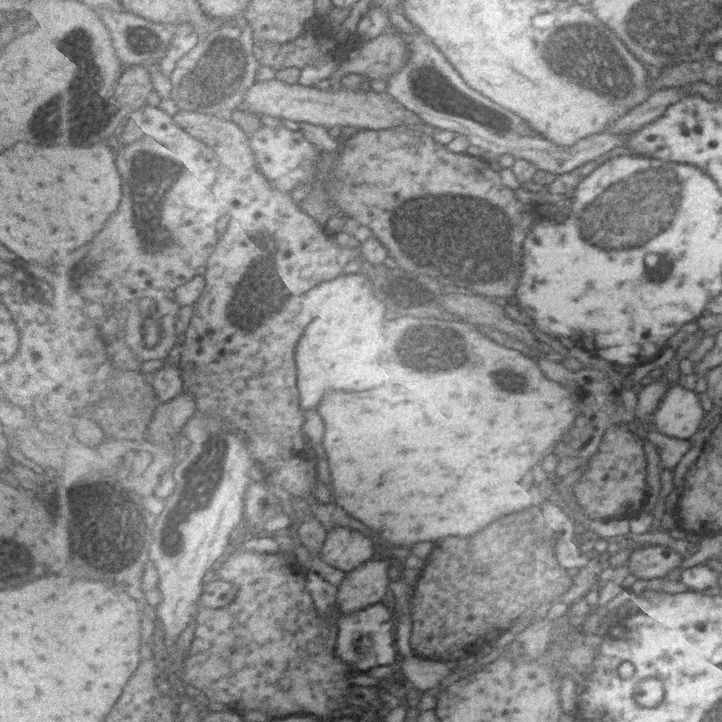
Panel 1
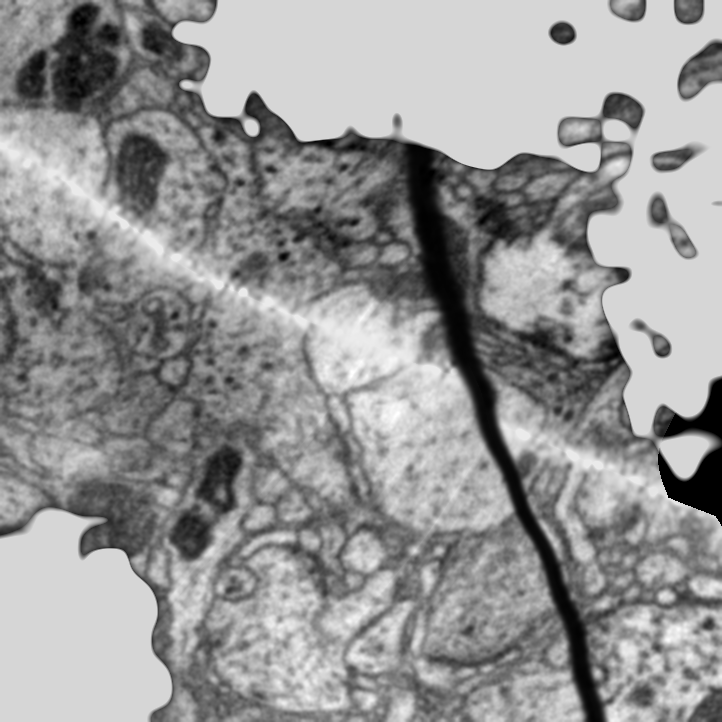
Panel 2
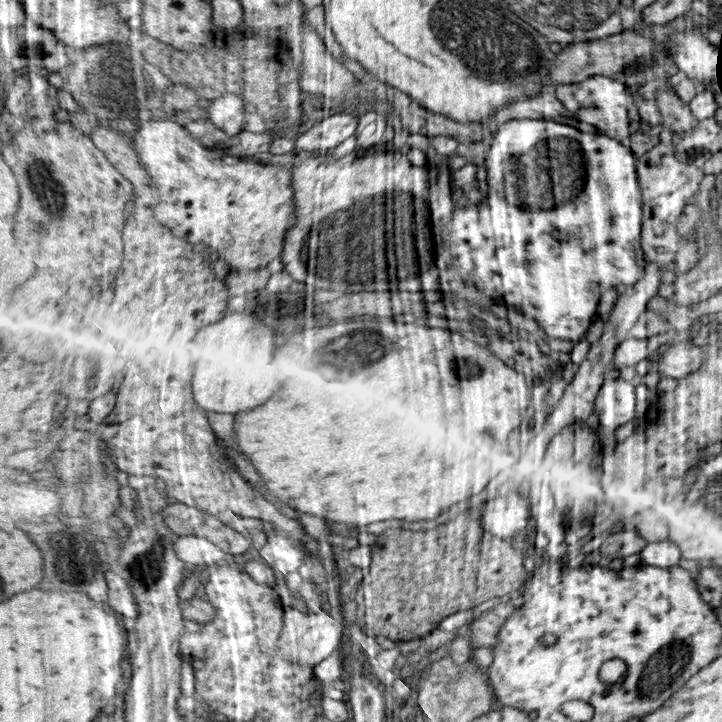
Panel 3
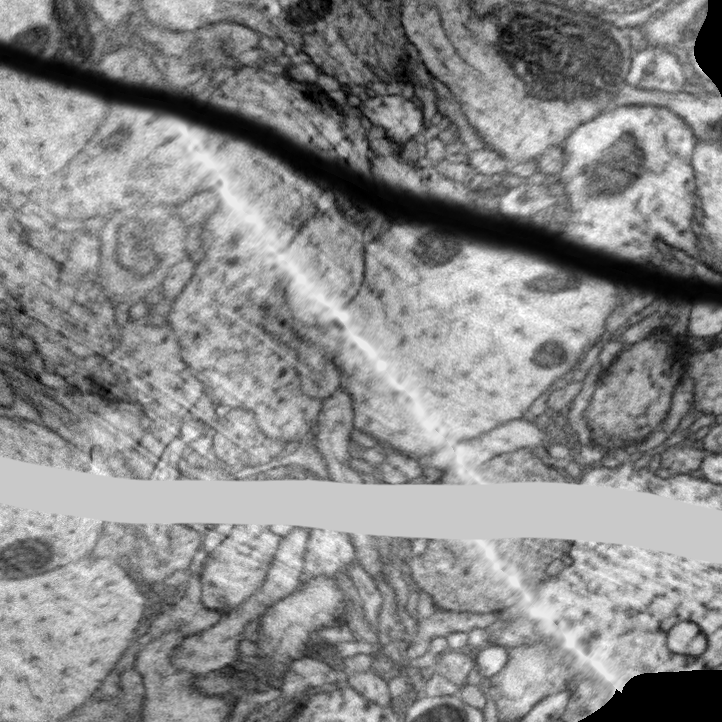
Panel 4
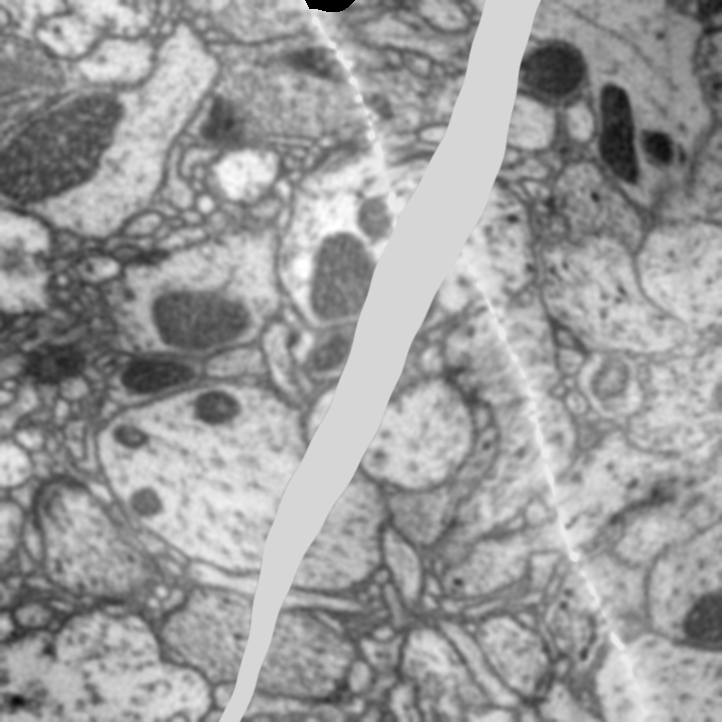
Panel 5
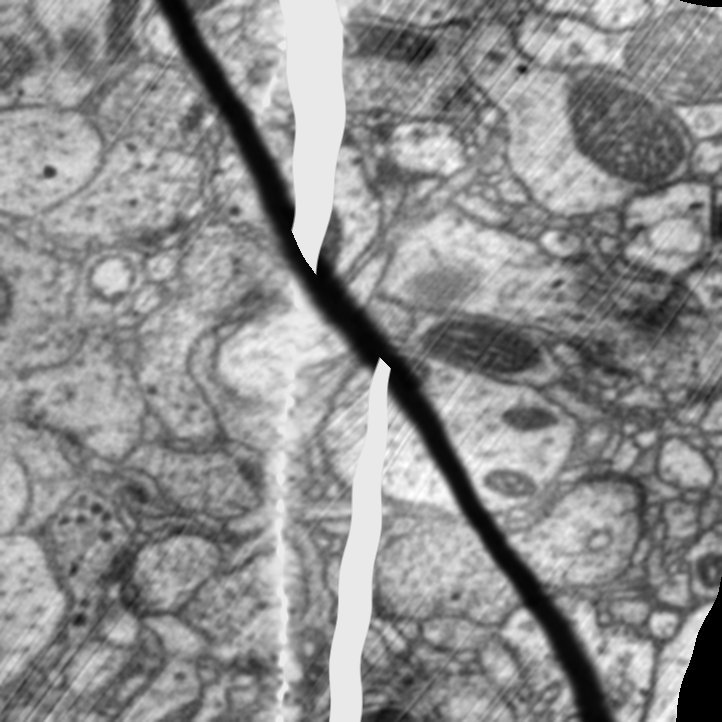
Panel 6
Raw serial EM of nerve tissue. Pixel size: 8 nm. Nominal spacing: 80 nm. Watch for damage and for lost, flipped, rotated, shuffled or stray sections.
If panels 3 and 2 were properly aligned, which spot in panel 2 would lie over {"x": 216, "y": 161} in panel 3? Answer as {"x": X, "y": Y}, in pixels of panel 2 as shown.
{"x": 320, "y": 150}

